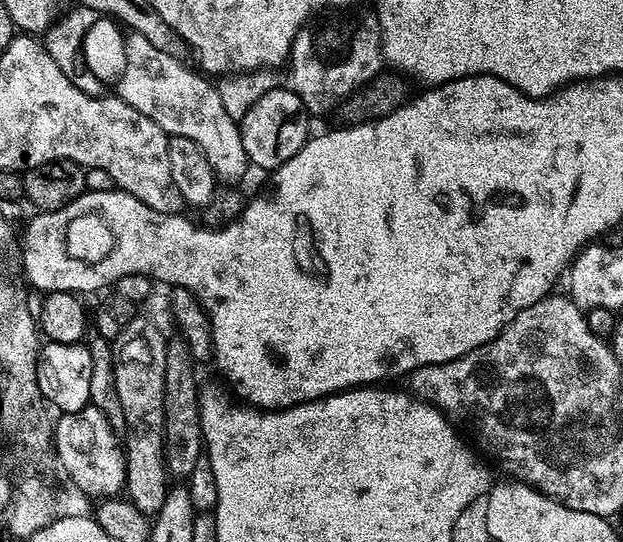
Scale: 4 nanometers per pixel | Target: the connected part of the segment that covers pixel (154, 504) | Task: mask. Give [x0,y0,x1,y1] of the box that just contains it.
[113,315,169,515]

